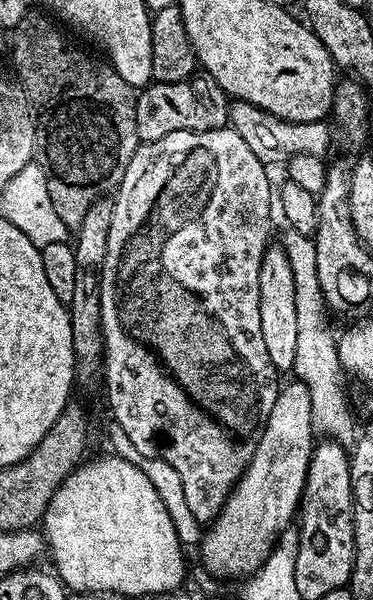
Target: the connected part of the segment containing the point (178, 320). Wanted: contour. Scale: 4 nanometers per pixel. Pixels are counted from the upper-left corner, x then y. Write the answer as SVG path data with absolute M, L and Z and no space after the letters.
M232 128L211 129L210 131L174 131L157 141L141 143L136 148L126 175L122 175L119 189L115 190L110 219L110 240L106 243L106 263L100 272L100 298L102 315L102 373L104 385L108 388L108 405L112 408L111 420L130 438L142 455L162 459L178 471L185 488L187 506L191 514L201 523L211 523L224 509L232 488L248 469L250 459L258 447L258 439L270 419L270 407L278 392L278 370L270 363L270 354L262 339L262 315L258 295L258 271L264 253L270 244L268 232L272 229L274 217L274 185L268 182L269 170L263 161L246 147L242 135Z

